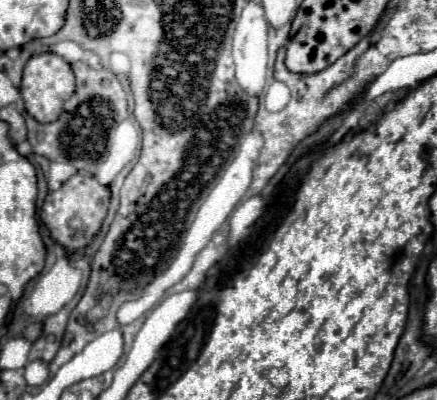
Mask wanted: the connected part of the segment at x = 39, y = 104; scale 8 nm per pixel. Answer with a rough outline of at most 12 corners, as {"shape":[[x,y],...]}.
{"shape":[[33,54],[19,90],[43,124],[63,112],[75,74],[59,54]]}

